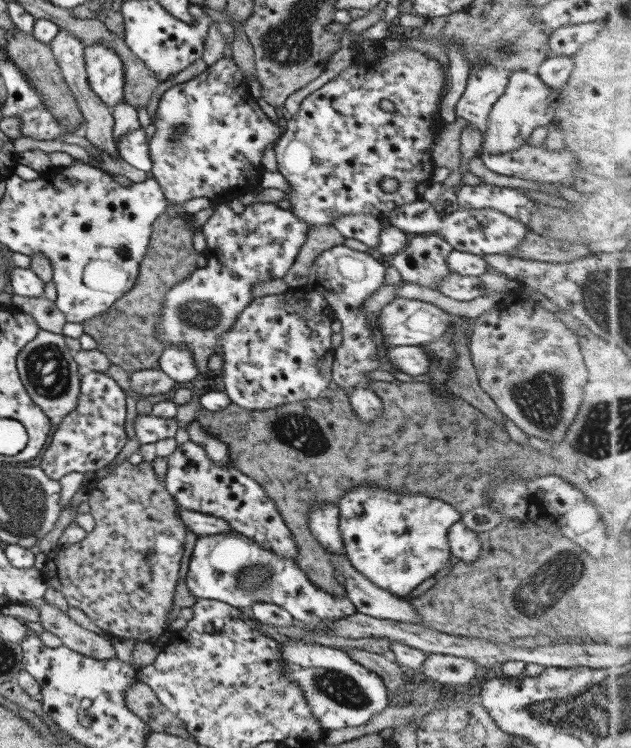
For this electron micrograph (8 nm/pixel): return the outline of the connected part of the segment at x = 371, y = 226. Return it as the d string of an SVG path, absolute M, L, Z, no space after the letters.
M345 214L333 220L342 236L363 242L367 251L376 254L381 233L381 218L370 214Z

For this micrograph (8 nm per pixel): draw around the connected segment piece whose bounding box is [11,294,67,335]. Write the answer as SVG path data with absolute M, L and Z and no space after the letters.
M18 294L13 295L11 299L12 305L19 311L32 315L39 329L62 335L67 320L55 302L45 296L32 298L32 296L18 296Z

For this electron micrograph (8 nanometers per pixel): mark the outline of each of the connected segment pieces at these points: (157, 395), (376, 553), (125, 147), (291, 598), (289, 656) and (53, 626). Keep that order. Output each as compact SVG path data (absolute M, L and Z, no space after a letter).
M146 369L129 373L130 389L138 396L157 400L167 396L179 384L172 381L162 370Z
M371 483L353 488L337 500L336 505L340 509L338 528L342 533L345 554L351 565L376 586L385 588L396 596L407 598L407 594L420 586L424 580L449 568L451 550L448 529L460 521L461 514L447 502L427 494L417 494L417 491L397 492Z
M144 128L138 130L131 130L128 134L116 137L119 142L118 146L119 155L136 168L150 173L152 168L152 159L149 153L149 131Z
M233 531L198 537L183 580L197 599L218 600L238 608L248 608L256 601L269 602L287 610L305 628L325 628L327 622L357 612L346 595L337 597L316 586L295 560L278 556L254 539Z
M290 641L280 644L283 646L281 653L285 677L303 690L312 714L321 722L326 732L346 726L362 726L393 703L394 698L382 678L355 662L346 651L336 649L325 641Z
M43 598L36 604L44 630L58 636L66 648L100 661L117 658L114 646L104 635L82 628L66 612L54 605L48 605Z

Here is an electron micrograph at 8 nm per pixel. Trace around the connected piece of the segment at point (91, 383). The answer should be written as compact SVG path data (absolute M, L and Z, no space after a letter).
M90 371L80 380L78 406L61 421L50 446L40 458L40 468L52 479L69 472L95 472L112 463L129 440L126 436L126 396L118 383L104 372Z

